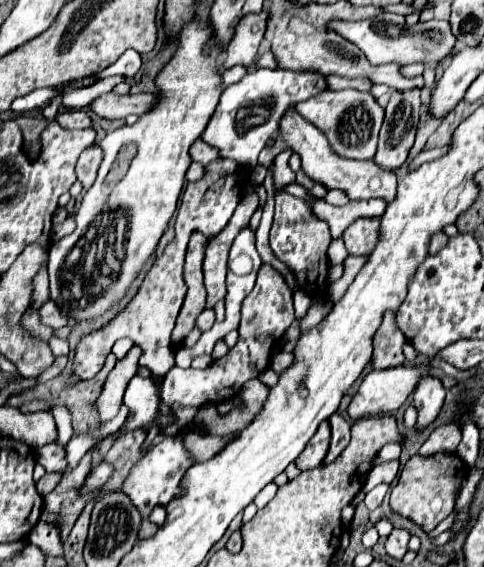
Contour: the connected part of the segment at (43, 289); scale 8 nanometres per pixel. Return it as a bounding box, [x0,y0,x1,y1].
[31,264,49,308]

